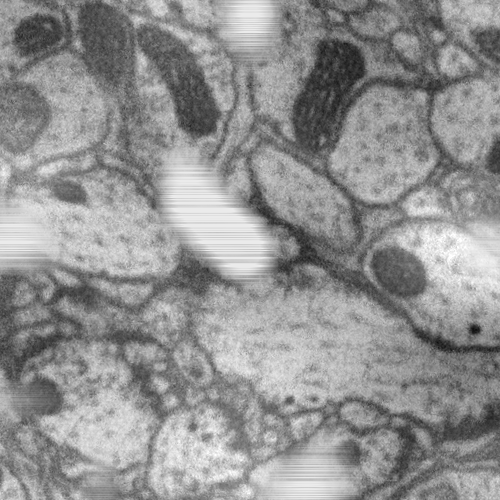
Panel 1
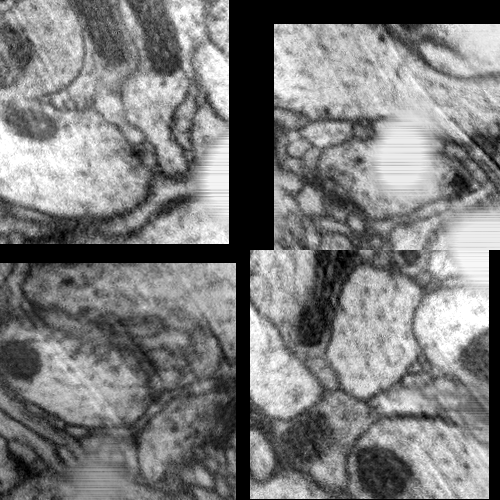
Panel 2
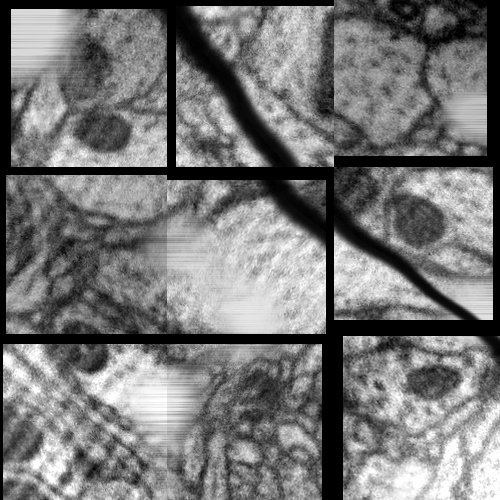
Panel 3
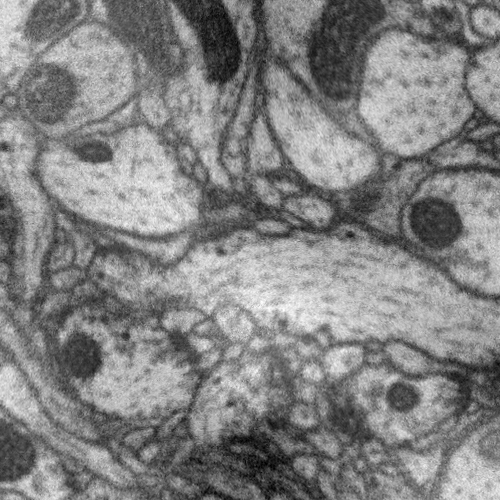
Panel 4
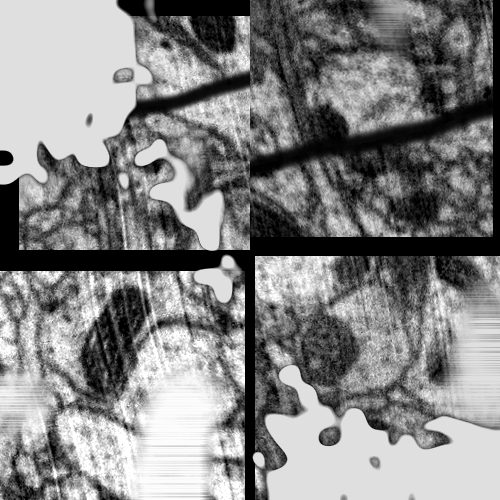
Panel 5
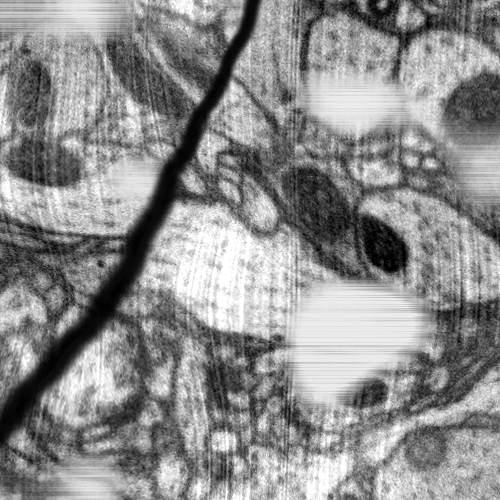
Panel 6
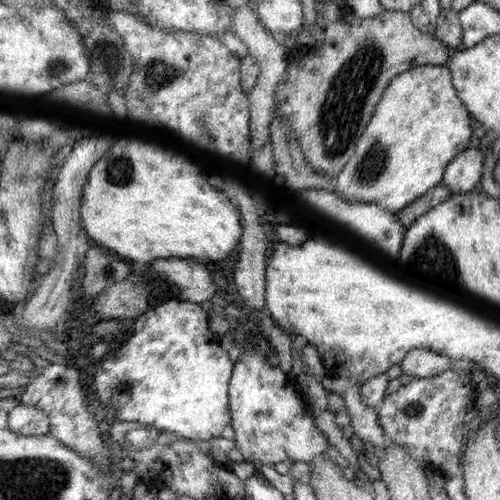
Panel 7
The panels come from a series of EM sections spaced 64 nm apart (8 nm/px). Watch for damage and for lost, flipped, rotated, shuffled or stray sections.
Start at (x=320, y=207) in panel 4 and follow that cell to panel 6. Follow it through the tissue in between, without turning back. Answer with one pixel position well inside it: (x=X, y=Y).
(x=261, y=210)

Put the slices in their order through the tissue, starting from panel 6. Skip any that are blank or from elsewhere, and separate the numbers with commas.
6, 3, 2, 4, 1, 5, 7

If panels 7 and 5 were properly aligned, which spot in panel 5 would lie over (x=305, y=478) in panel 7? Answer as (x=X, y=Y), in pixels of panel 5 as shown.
(x=45, y=224)

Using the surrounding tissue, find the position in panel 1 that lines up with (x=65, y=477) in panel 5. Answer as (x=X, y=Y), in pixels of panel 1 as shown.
(x=270, y=224)

